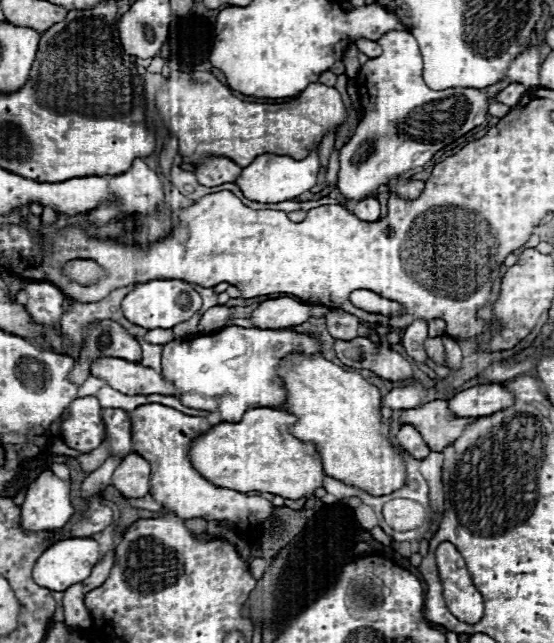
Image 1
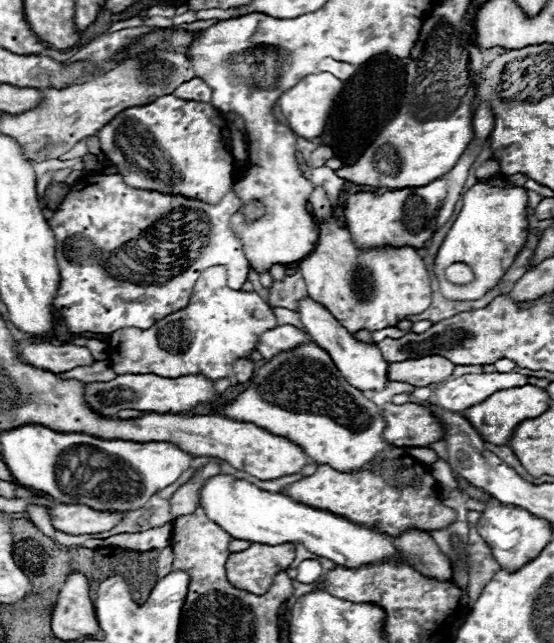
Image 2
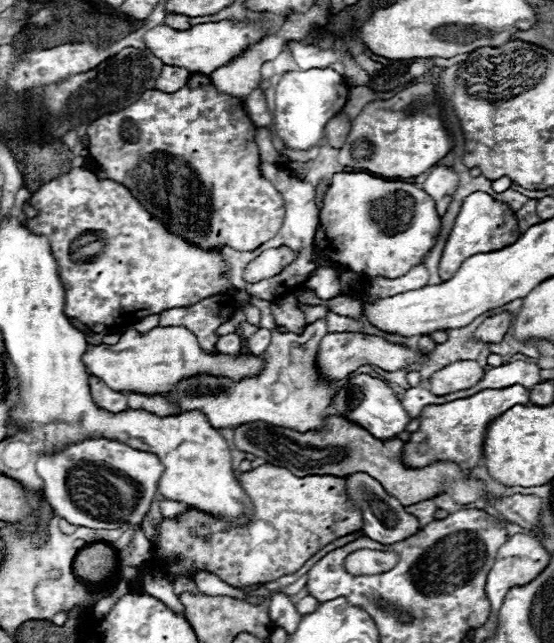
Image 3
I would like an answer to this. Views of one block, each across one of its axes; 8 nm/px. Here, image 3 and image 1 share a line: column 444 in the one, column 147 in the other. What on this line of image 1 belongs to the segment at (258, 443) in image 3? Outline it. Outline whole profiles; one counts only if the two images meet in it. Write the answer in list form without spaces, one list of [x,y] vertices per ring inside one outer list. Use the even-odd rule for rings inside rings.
[[[128,454],[114,470],[112,486],[124,498],[144,498],[150,492],[150,464],[138,454]]]

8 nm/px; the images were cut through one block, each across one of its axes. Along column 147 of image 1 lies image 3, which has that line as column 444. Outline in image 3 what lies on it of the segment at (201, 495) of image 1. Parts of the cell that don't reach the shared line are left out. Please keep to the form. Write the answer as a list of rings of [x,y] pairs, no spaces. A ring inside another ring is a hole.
[[[508,386],[508,388],[488,388],[474,396],[460,398],[448,404],[426,406],[420,414],[420,428],[410,434],[410,440],[404,444],[404,462],[412,468],[428,466],[434,460],[450,460],[456,462],[464,472],[470,472],[478,460],[482,458],[484,434],[488,424],[510,410],[516,404],[528,404],[530,390],[524,386]]]

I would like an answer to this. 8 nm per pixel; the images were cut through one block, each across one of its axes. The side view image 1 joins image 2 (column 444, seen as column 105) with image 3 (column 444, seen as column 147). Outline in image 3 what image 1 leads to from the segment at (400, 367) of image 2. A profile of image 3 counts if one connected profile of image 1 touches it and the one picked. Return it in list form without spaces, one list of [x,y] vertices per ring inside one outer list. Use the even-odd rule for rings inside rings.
[[[460,360],[444,366],[442,370],[430,376],[430,392],[436,396],[444,396],[450,392],[466,390],[474,386],[484,376],[484,368],[472,360]]]

